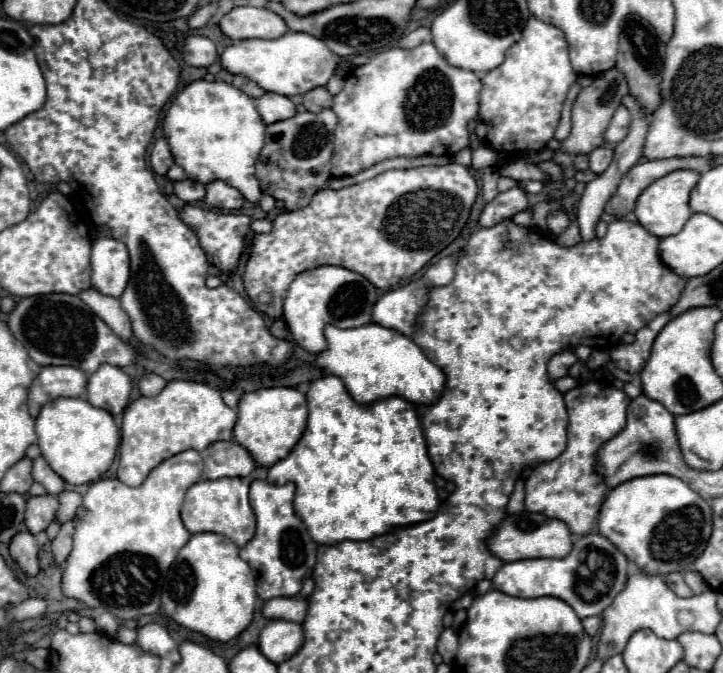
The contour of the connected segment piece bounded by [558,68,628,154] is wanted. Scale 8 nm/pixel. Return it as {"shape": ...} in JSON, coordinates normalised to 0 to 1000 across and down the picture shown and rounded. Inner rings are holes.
{"shape":[[[852,101],[830,110],[822,116],[822,122],[799,140],[791,158],[791,196],[788,202],[775,211],[775,226],[783,229],[816,229],[822,220],[835,214],[835,196],[841,190],[841,181],[849,169],[849,163],[860,155],[860,146],[869,140],[869,125],[863,122],[863,110],[858,110]]]}

